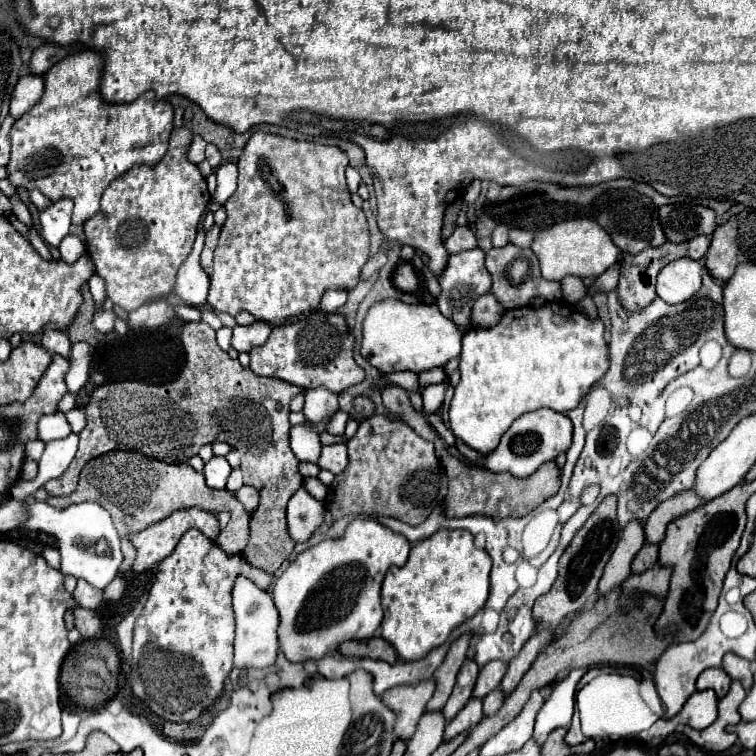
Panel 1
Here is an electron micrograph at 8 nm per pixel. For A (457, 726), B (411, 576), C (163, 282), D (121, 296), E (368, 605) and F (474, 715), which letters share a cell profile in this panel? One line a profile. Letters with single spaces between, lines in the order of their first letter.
A F
B
C D
E

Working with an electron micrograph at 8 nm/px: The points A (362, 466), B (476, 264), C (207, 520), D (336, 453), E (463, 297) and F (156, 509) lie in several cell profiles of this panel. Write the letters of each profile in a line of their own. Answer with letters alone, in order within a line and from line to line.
A
B E
C
D
F

